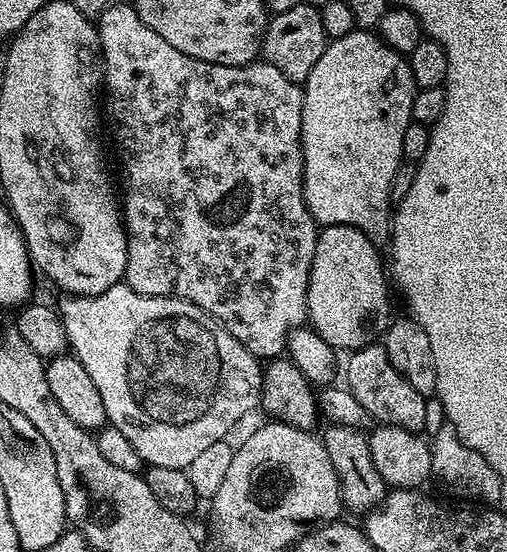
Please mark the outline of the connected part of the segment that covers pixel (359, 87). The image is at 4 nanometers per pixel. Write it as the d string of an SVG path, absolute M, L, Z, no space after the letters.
M358 29L347 33L347 37L339 37L326 42L323 49L323 57L319 57L319 62L315 69L305 78L303 84L305 96L303 97L303 125L301 126L301 148L303 149L303 197L311 217L321 227L330 227L331 225L347 225L348 227L357 227L367 238L373 240L378 248L385 249L391 243L391 181L395 181L395 169L403 162L403 133L407 125L413 122L411 105L415 94L415 84L411 77L409 60L401 55L391 45L387 45L381 36L369 29Z

